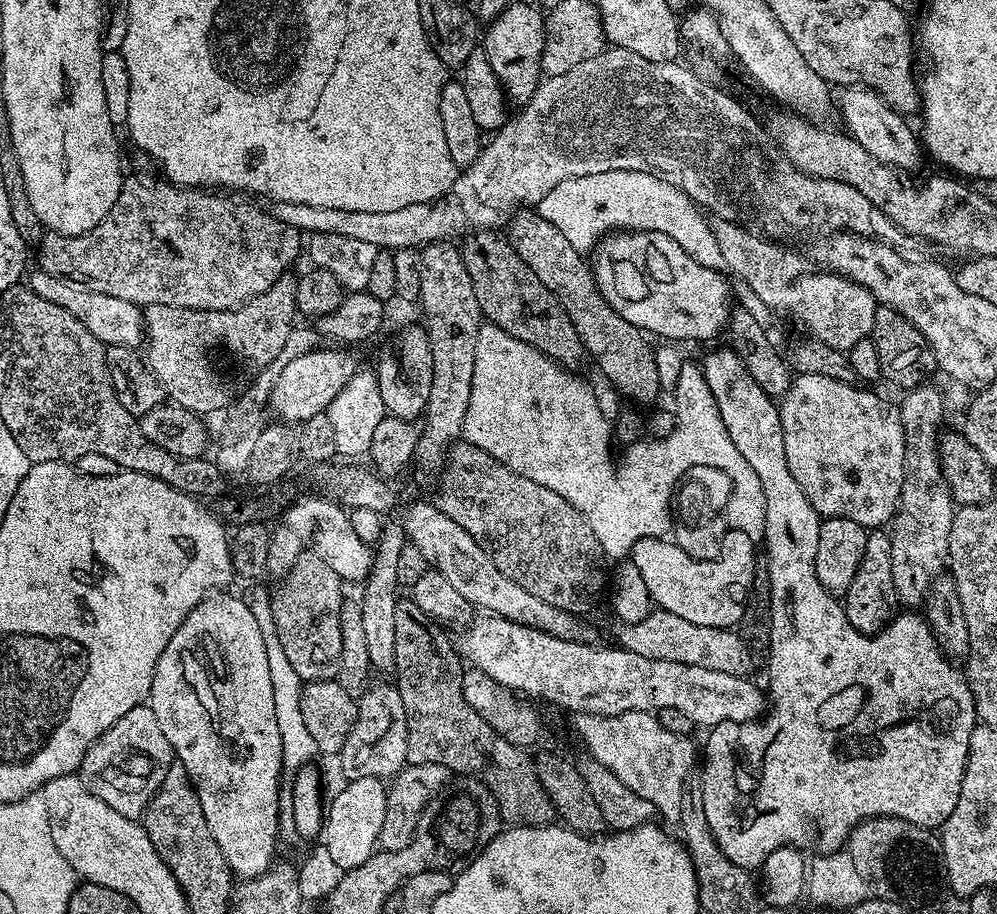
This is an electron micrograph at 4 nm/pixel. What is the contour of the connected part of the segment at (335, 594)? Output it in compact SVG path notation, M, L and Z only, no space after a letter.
M303 554L294 562L283 579L279 581L280 589L272 596L271 627L278 630L278 642L282 642L282 650L286 650L286 658L290 658L290 666L302 681L334 680L340 674L342 658L342 618L340 611L346 599L345 585L338 574L322 562L322 558L311 554Z

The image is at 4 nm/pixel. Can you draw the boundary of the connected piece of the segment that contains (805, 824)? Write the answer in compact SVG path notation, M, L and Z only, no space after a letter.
M723 347L714 349L705 360L702 360L702 367L706 386L710 386L710 394L714 394L714 402L718 406L718 414L722 414L722 426L726 426L726 434L730 434L730 442L738 446L738 454L742 454L742 458L746 458L754 474L758 474L758 482L762 482L762 494L766 498L766 530L762 541L762 552L768 557L770 598L772 599L770 602L772 611L770 646L766 653L766 659L768 659L766 696L770 701L770 707L761 719L747 720L741 724L722 722L711 725L707 729L708 741L705 742L704 748L702 744L704 781L698 785L702 806L706 806L706 822L722 854L726 854L726 858L730 858L734 866L742 866L749 870L759 869L766 857L779 848L807 850L806 848L820 844L821 853L843 849L856 825L864 820L873 820L875 816L893 816L923 828L939 829L946 822L946 818L954 814L954 806L958 806L958 794L962 790L962 778L970 750L970 734L974 734L978 723L976 703L974 694L968 685L968 677L961 669L959 672L952 665L955 663L944 655L927 619L915 611L901 611L875 636L867 636L854 630L854 626L850 626L844 613L843 603L824 589L822 582L818 582L818 574L814 570L814 554L818 554L818 530L822 518L814 510L814 506L810 506L810 498L802 494L802 486L794 482L794 474L790 474L790 466L786 466L786 442L782 442L782 422L777 401L766 395L762 386L754 382L754 378L750 378L746 366L742 366L742 358L738 358L738 354L734 354L731 347Z

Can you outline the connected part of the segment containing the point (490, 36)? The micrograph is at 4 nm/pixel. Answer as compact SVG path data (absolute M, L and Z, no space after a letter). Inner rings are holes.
M509 2L482 32L482 47L490 62L490 70L504 87L504 95L509 101L517 100L517 105L527 104L540 85L542 73L542 50L544 49L545 13L532 4Z

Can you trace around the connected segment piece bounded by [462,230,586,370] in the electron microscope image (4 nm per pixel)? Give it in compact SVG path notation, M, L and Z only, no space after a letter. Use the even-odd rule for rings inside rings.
M492 230L473 232L463 241L462 255L474 286L474 294L478 298L481 317L487 323L534 346L569 370L575 369L580 359L585 359L584 343L580 341L578 330L574 330L569 315L554 294L539 281L538 274L534 274L534 270L530 270L530 266L518 258L503 235Z

